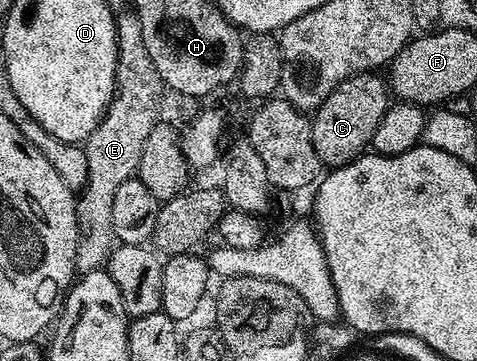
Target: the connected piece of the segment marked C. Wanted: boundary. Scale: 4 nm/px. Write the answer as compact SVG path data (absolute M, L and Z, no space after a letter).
M372 71L360 72L357 76L347 78L327 94L327 98L312 113L313 141L315 154L319 154L322 165L330 169L343 166L357 159L372 145L375 126L379 118L388 110L391 93L386 81Z

